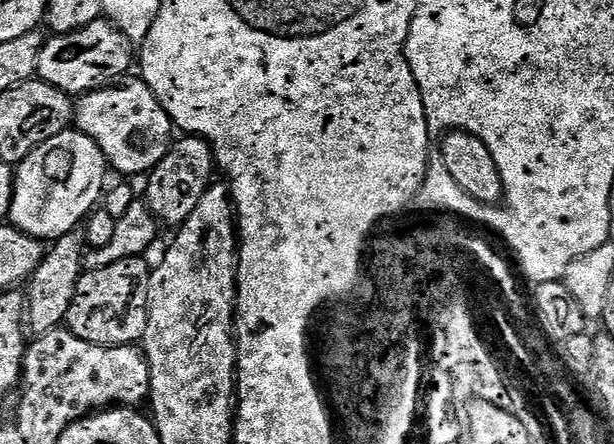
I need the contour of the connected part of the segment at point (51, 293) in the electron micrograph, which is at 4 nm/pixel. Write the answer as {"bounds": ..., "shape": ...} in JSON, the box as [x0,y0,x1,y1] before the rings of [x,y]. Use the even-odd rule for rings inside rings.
{"bounds":[25,231,86,335],"shape":[[[81,231],[63,235],[48,246],[45,257],[27,282],[25,315],[28,328],[34,334],[40,335],[52,329],[62,328],[65,325],[65,316],[71,307],[75,287],[85,269],[86,252],[85,234]]]}

